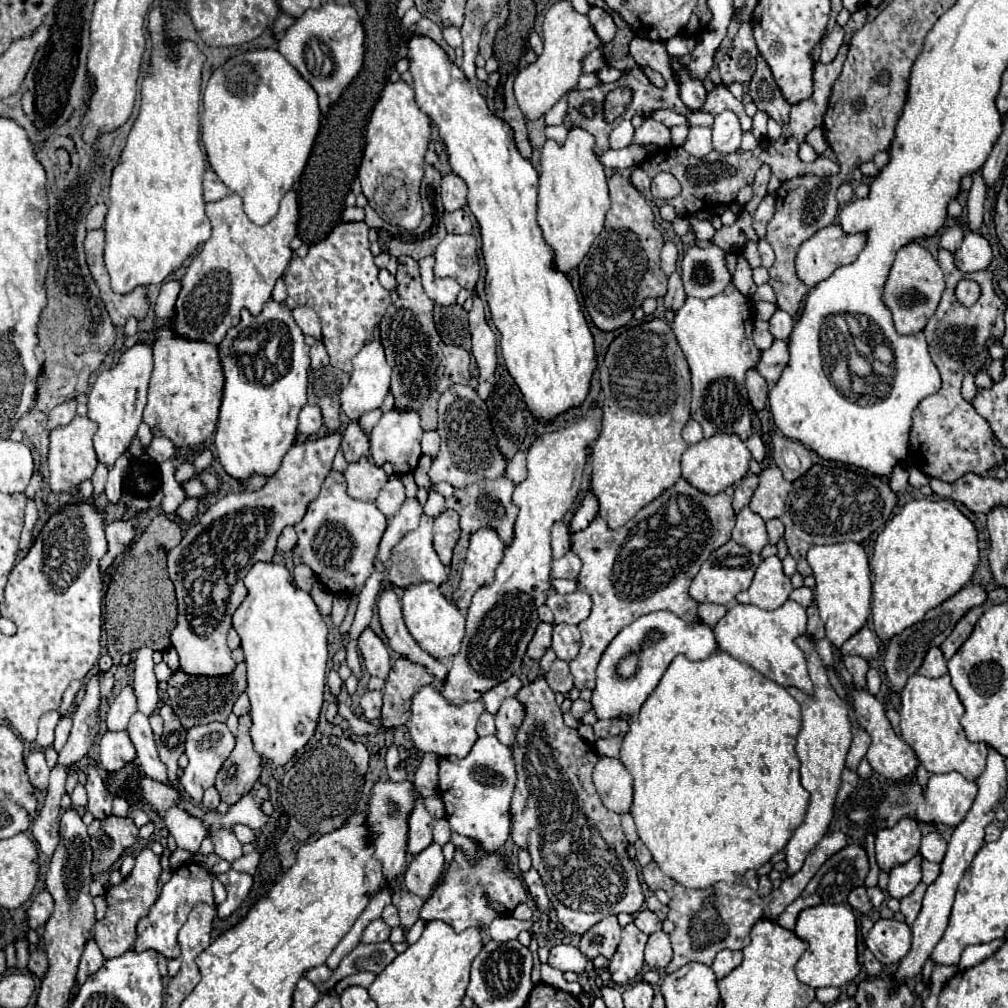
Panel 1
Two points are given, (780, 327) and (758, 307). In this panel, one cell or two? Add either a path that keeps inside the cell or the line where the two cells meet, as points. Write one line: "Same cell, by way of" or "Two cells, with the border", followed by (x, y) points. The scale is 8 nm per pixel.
Two cells, with the border (768, 321), (773, 317), (773, 314), (775, 314), (775, 312), (778, 309)

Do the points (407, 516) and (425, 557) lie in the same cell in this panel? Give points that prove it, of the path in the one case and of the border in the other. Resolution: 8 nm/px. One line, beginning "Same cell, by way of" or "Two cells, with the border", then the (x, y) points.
Two cells, with the border (387, 574), (392, 566), (391, 556), (393, 548), (403, 539), (405, 534), (419, 527), (421, 516), (424, 513)

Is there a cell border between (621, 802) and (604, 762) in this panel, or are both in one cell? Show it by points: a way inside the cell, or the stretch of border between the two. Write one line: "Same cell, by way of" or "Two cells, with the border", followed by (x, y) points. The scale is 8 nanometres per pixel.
Same cell, by way of (615, 780)

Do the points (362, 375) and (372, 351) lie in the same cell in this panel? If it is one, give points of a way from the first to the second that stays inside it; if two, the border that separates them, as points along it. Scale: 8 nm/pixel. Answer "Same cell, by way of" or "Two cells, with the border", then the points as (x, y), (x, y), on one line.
Same cell, by way of (363, 375)

